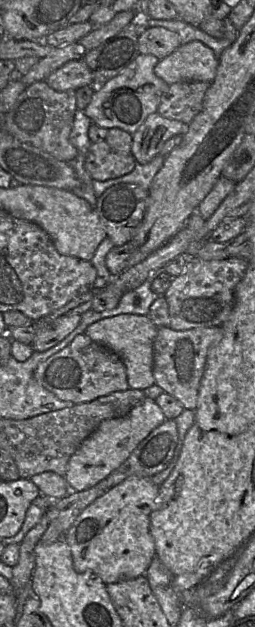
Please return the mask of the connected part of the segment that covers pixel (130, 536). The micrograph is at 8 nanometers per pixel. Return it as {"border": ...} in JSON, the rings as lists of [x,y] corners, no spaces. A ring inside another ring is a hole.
{"border":[[[130,476],[87,506],[64,535],[74,570],[81,574],[91,571],[106,584],[135,579],[145,575],[156,555],[154,539],[150,533],[150,514],[162,507],[159,486],[149,477]]]}

